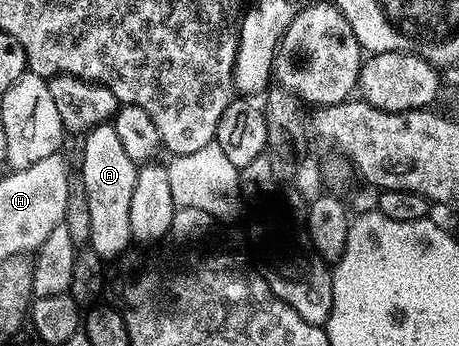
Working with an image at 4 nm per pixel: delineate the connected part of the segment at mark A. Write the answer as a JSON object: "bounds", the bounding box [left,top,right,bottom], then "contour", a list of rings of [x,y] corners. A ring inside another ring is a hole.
{"bounds":[81,124,137,263],"contour":[[[114,124],[98,125],[82,138],[83,186],[81,192],[89,203],[89,249],[100,261],[110,263],[133,245],[129,227],[129,206],[133,203],[133,187],[137,187],[137,162],[125,155],[125,147]]]}

